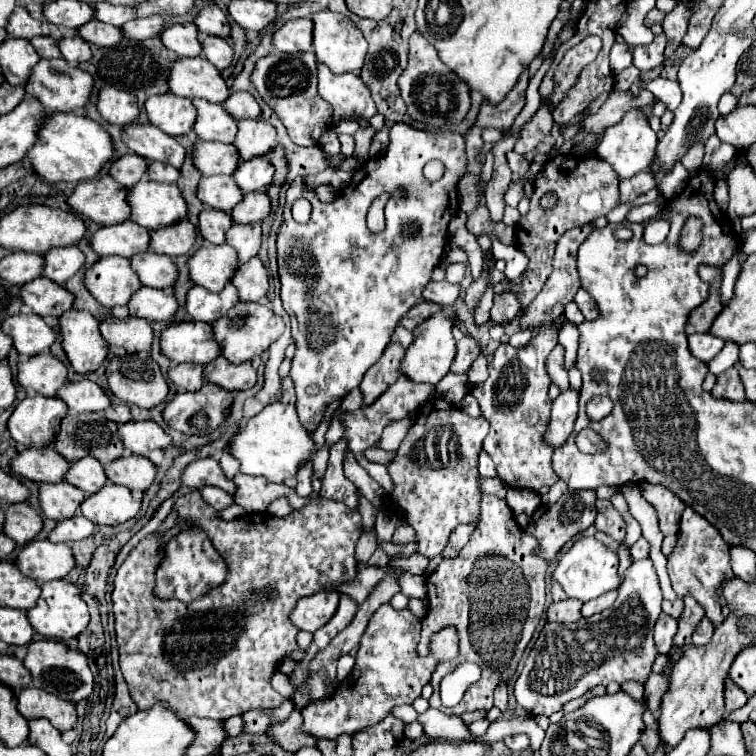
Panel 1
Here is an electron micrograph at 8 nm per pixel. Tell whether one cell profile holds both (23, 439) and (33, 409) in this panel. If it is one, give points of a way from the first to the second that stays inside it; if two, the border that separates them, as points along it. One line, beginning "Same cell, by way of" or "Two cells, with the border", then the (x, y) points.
Same cell, by way of (31, 425)

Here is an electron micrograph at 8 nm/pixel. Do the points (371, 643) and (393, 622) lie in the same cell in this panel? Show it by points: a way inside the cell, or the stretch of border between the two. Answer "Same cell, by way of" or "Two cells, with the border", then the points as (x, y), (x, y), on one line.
Same cell, by way of (381, 633)

